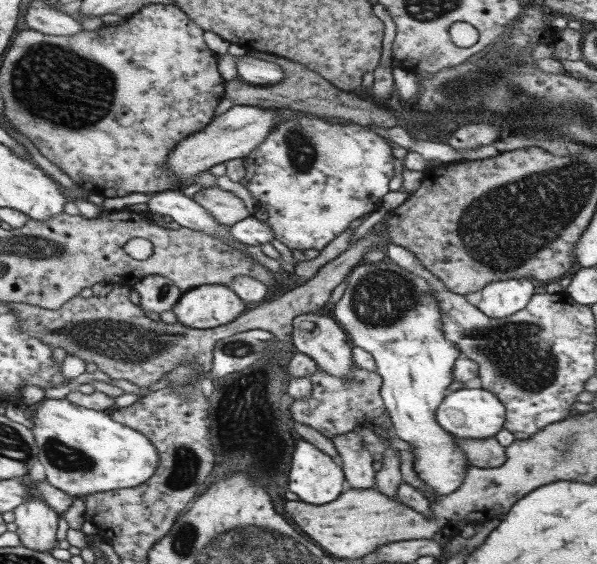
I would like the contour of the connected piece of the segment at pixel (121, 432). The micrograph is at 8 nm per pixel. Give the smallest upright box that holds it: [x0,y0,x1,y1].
[28,397,159,498]

